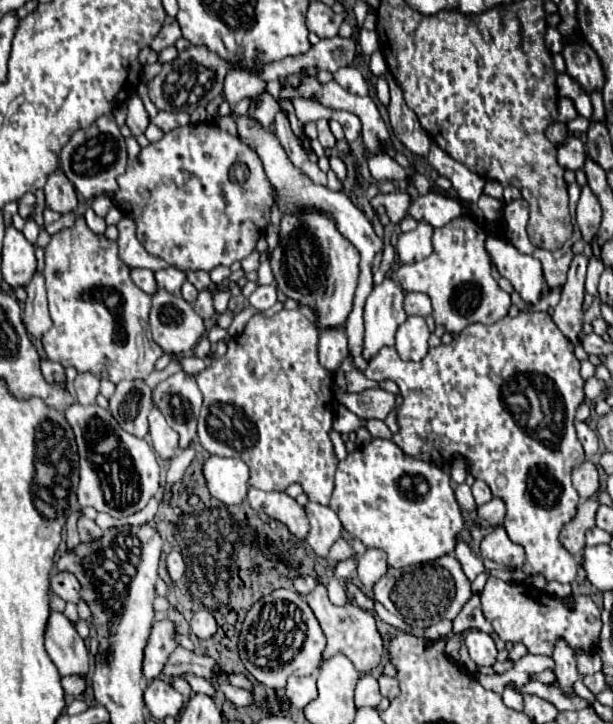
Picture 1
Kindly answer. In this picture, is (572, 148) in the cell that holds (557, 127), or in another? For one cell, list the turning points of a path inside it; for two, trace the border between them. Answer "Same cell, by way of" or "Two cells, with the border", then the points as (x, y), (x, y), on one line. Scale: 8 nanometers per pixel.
Two cells, with the border (557, 147), (563, 141), (565, 141), (565, 139), (570, 135)

